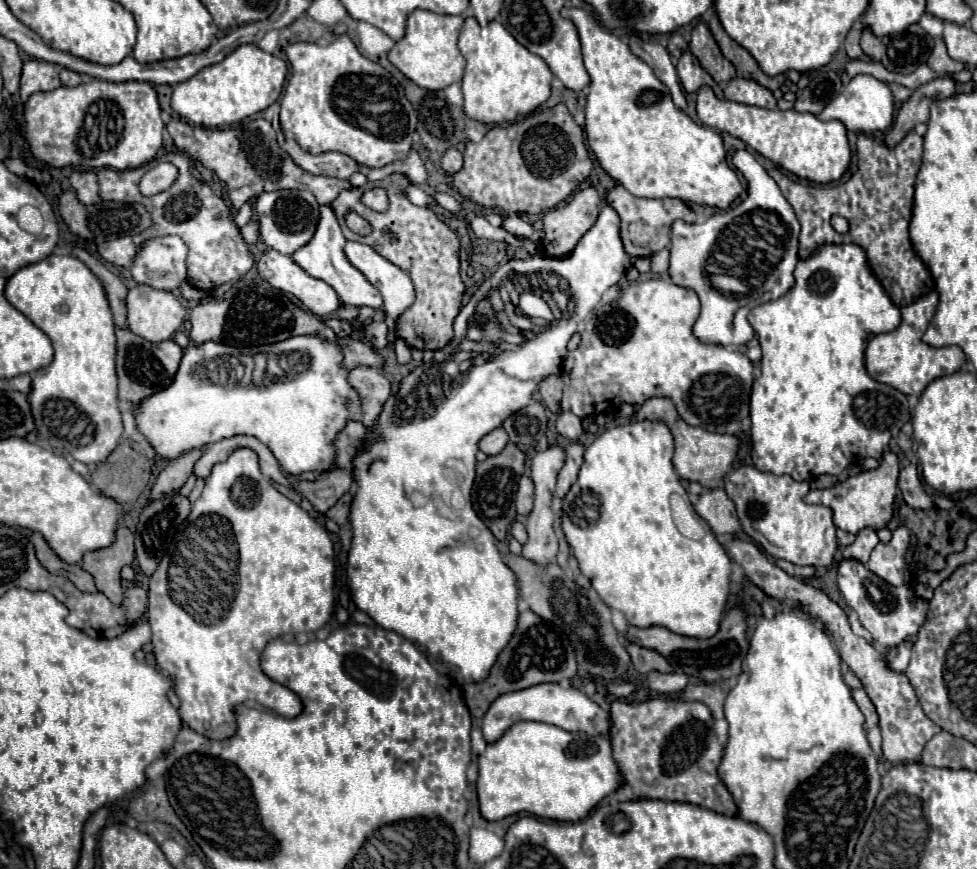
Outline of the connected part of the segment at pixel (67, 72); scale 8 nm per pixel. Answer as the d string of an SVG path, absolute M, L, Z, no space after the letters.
M62 68L60 70L60 80L62 80L64 86L78 86L78 84L82 84L80 74L74 72L74 70L70 70L70 68Z

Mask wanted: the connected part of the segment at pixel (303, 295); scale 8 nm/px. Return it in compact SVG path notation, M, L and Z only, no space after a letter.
M268 250L258 260L258 274L272 288L294 294L306 310L324 318L332 314L338 306L338 294L326 282L308 276L290 256L284 256L276 250Z

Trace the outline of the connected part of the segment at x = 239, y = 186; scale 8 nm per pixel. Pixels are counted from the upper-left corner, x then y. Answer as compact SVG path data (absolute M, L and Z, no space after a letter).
M170 118L166 124L166 130L170 132L176 148L190 156L192 160L200 160L206 168L214 170L220 180L226 184L228 200L234 210L240 210L242 204L254 200L262 192L274 192L282 188L294 188L294 190L310 190L318 204L330 204L340 190L352 188L348 180L340 178L328 178L328 176L312 176L304 172L276 142L276 132L272 124L264 118L256 118L244 124L230 126L228 130L220 128L200 128L190 126L178 118Z

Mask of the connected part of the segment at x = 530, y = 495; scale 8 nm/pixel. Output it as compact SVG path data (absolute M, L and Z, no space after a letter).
M522 476L518 482L518 494L516 494L518 514L528 516L528 512L532 512L532 504L534 504L534 484L530 476Z

